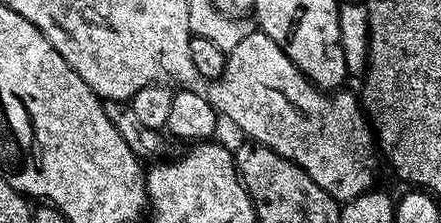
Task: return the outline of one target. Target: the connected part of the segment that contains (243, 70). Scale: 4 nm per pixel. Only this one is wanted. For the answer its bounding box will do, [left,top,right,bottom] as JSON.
[207,32,379,203]

